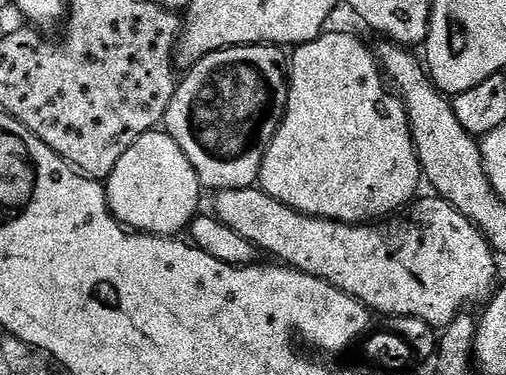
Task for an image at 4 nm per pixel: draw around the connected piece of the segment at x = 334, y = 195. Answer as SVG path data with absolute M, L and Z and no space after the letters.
M325 31L316 40L309 44L299 45L296 53L290 56L290 79L288 81L288 105L284 111L284 121L280 123L280 129L274 134L274 138L268 143L266 154L262 158L260 167L259 187L270 198L290 206L295 212L301 212L307 216L317 216L327 220L340 220L343 224L366 224L387 218L400 211L401 208L417 199L416 192L422 188L422 173L420 171L420 159L416 157L416 147L412 141L412 131L408 125L408 115L404 109L404 102L399 96L393 94L386 87L386 77L376 59L375 51L367 48L356 36L348 32Z

